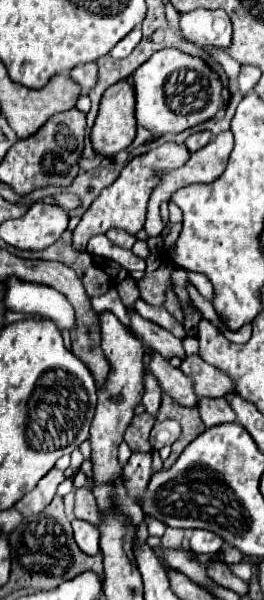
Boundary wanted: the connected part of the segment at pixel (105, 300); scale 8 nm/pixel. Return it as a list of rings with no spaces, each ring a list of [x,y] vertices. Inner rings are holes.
[[[115,285],[112,286],[114,287],[111,287],[108,293],[99,297],[90,298],[91,306],[97,313],[102,311],[110,311],[114,313],[114,315],[120,319],[121,323],[126,325],[126,327],[134,333],[125,306],[119,297],[117,287]]]

